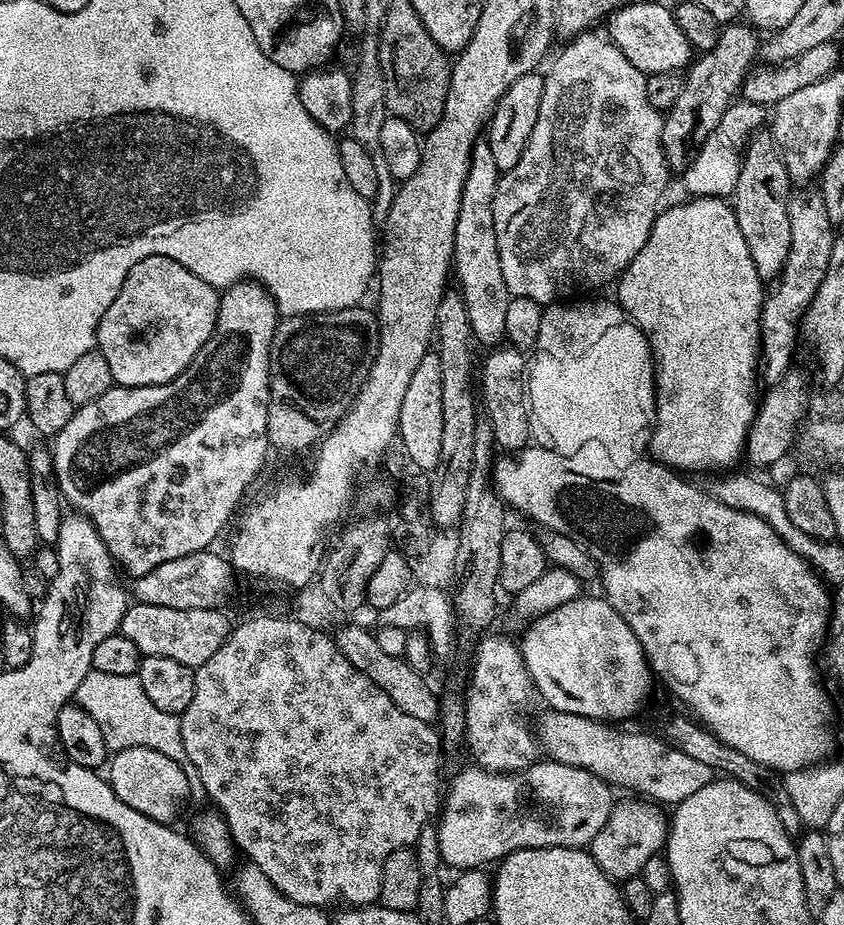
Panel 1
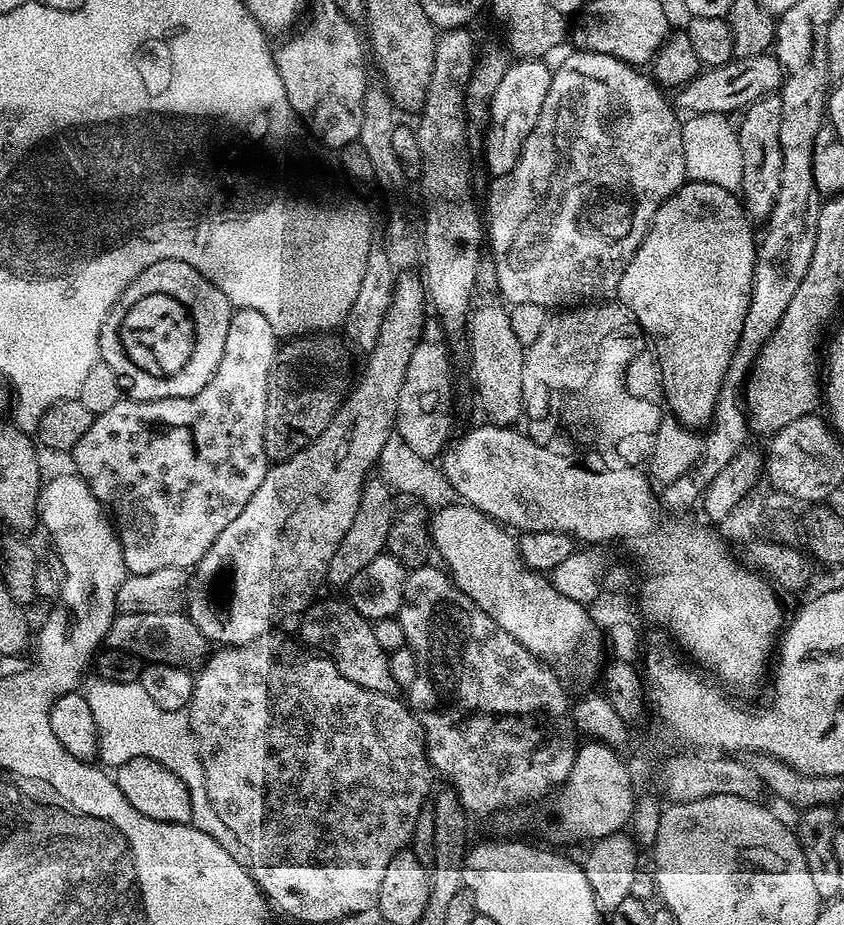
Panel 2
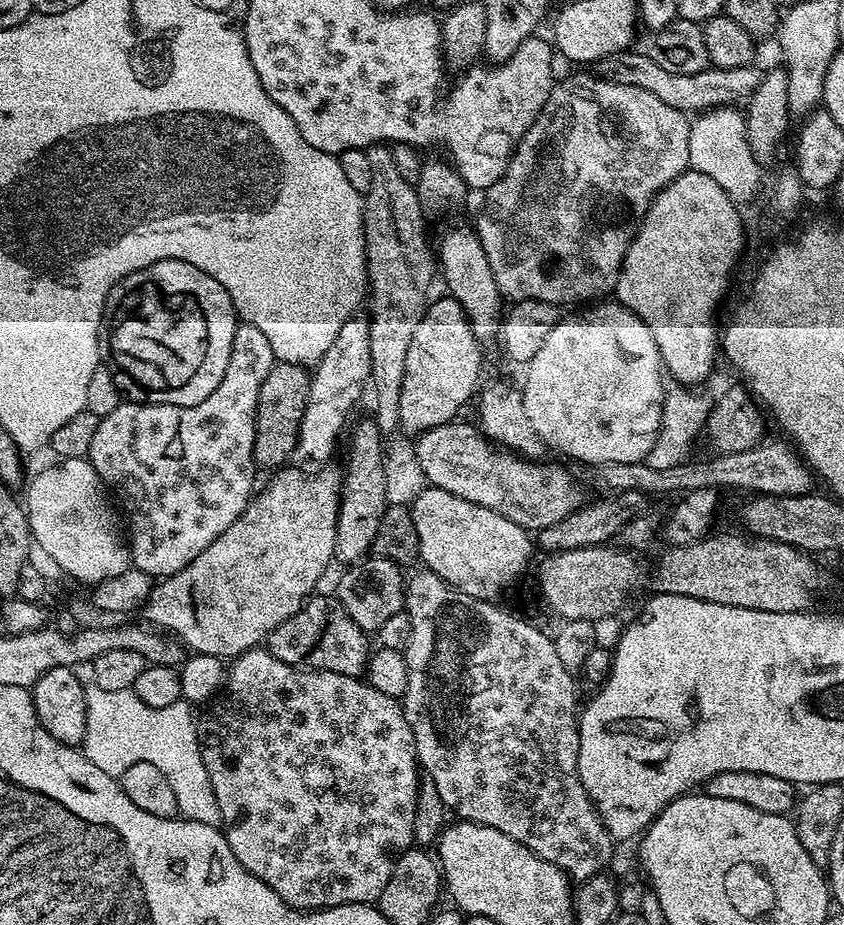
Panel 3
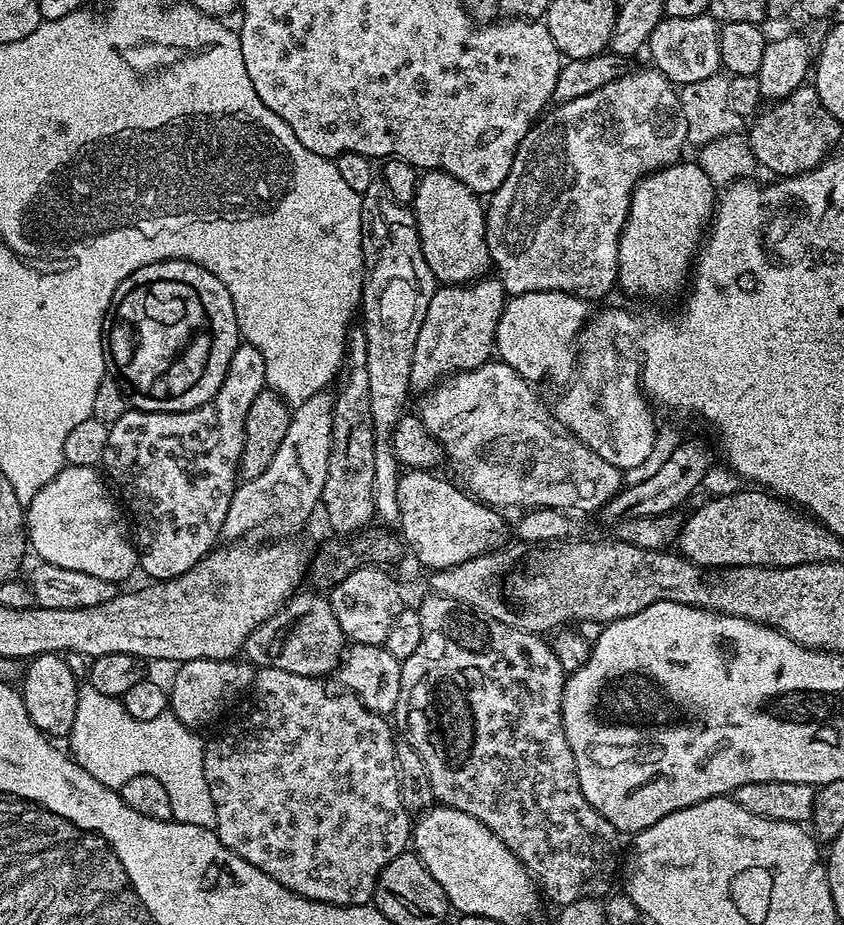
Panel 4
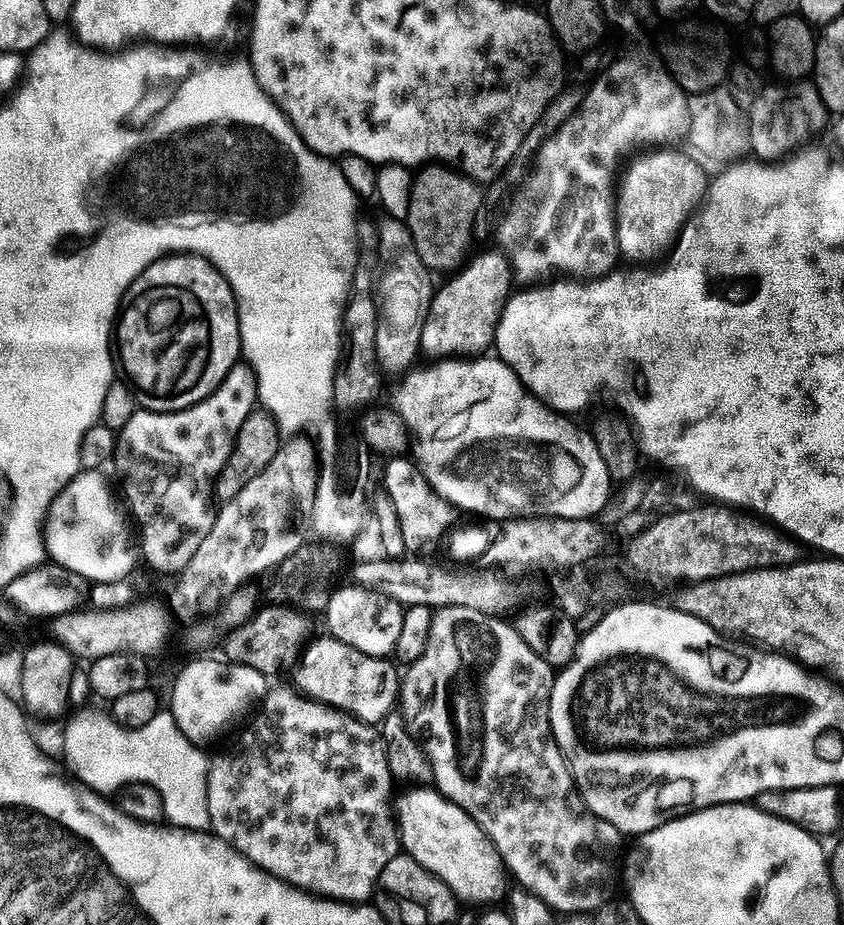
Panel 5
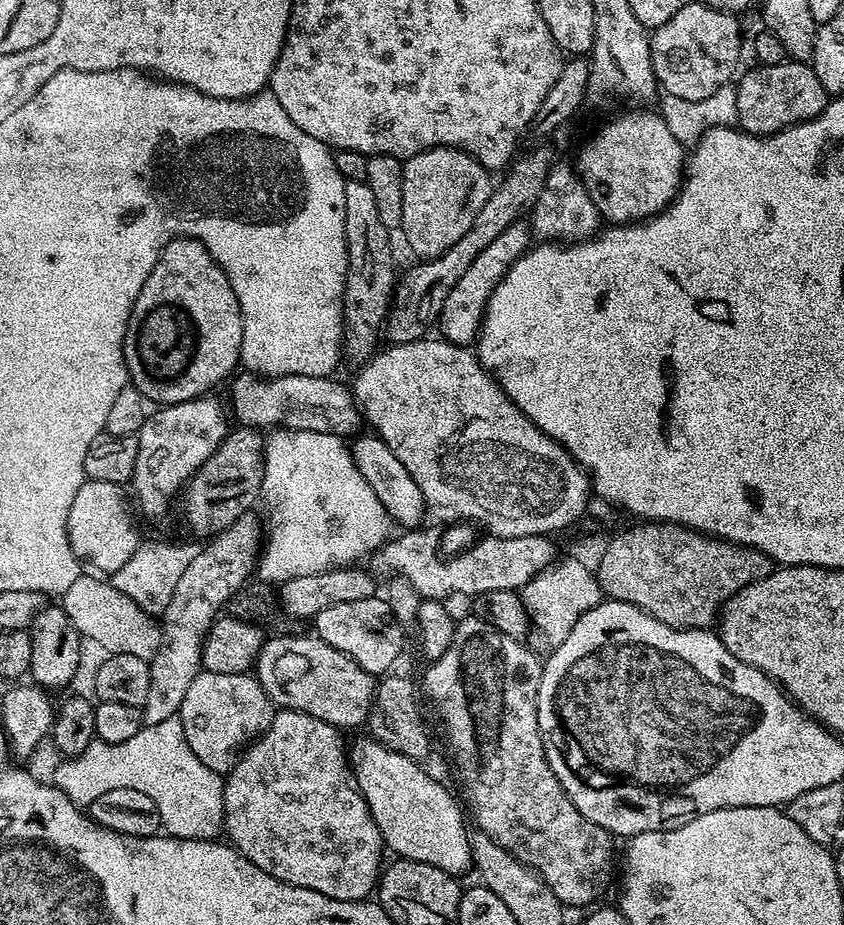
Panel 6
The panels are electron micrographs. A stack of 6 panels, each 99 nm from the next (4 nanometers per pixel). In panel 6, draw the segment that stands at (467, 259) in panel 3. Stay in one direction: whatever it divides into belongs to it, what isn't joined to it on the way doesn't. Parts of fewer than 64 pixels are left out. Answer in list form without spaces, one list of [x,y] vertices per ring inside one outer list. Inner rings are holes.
[[[431,148],[407,157],[403,161],[402,174],[402,222],[399,231],[404,232],[404,240],[417,252],[417,257],[431,258],[450,250],[474,222],[478,210],[486,206],[494,187],[489,169],[483,168],[469,152],[460,148]]]

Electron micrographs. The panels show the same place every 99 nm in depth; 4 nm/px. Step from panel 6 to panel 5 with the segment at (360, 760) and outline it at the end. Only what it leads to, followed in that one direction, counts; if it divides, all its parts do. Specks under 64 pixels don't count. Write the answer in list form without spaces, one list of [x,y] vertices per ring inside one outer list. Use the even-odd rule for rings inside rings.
[[[412,786],[409,792],[395,797],[394,815],[400,830],[401,849],[430,874],[434,874],[468,906],[492,906],[505,899],[510,888],[504,862],[490,838],[454,802],[450,802],[432,786]]]

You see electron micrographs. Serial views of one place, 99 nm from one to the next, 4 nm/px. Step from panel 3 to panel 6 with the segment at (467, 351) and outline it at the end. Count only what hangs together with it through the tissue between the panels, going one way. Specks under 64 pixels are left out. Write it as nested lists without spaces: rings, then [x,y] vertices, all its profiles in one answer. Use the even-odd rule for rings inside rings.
[[[517,222],[506,226],[478,258],[474,258],[474,263],[466,269],[466,274],[458,278],[458,286],[450,290],[450,298],[440,311],[438,321],[439,335],[452,344],[471,345],[479,337],[480,323],[484,320],[484,313],[488,311],[488,299],[492,297],[492,292],[498,286],[498,282],[508,273],[508,267],[515,262],[522,253],[528,251],[533,243],[534,237],[529,225],[524,222]]]

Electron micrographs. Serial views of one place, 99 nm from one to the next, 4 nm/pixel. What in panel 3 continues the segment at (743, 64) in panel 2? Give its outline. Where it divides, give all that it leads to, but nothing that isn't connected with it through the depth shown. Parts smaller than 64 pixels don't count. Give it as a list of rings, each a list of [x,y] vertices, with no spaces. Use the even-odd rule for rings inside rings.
[[[625,50],[615,52],[614,54],[606,54],[606,58],[597,60],[594,65],[595,75],[601,80],[609,80],[611,84],[621,84],[622,86],[638,86],[638,90],[650,90],[650,94],[654,94],[654,98],[666,102],[666,106],[674,106],[674,110],[685,114],[700,114],[705,110],[715,110],[723,106],[732,106],[740,100],[747,101],[752,95],[753,90],[758,86],[762,75],[761,69],[756,69],[752,64],[738,66],[737,69],[720,69],[713,66],[704,68],[698,74],[670,74],[670,70],[662,70],[662,66],[658,66],[658,62],[654,62],[654,58],[648,56],[647,51]]]

